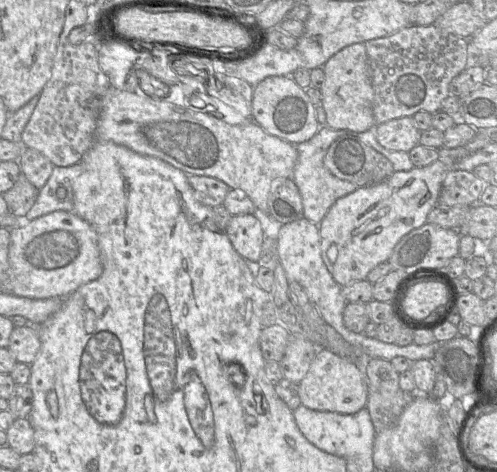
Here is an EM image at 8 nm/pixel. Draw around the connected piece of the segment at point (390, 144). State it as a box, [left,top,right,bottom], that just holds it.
[374,117,421,152]

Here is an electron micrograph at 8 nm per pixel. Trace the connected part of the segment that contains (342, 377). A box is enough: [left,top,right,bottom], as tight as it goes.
[298,349,368,414]

